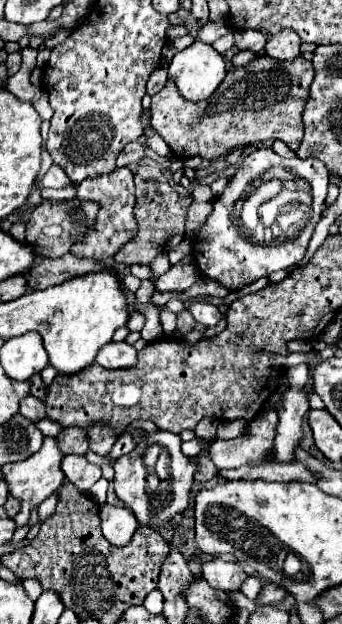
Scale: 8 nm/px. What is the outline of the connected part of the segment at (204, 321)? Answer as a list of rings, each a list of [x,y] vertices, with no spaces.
[[[201,299],[191,301],[189,311],[191,311],[191,315],[195,317],[195,321],[201,323],[201,325],[205,325],[205,327],[217,325],[217,321],[223,317],[223,313],[221,313],[215,305],[211,305],[211,303],[207,303],[207,301],[201,301]]]

